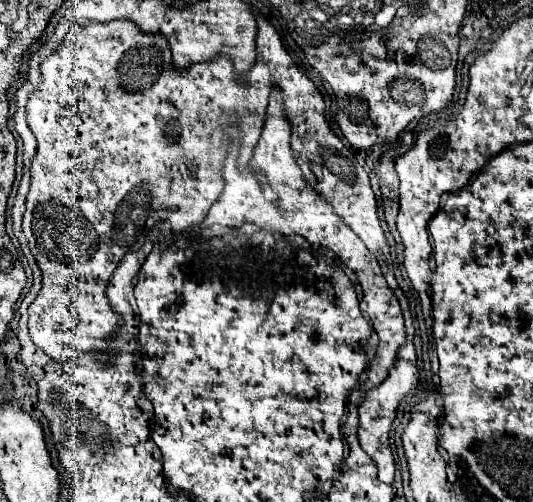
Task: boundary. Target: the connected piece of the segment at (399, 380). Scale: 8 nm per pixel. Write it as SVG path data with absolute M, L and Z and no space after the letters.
M258 16L258 38L256 38L256 64L250 68L250 76L246 76L246 82L248 82L248 88L242 88L238 82L236 82L236 74L234 74L234 66L232 62L226 58L226 56L220 56L218 60L214 62L206 62L206 64L192 64L188 70L184 72L174 72L172 70L172 62L170 62L170 48L168 48L168 42L164 40L164 36L160 34L142 34L138 28L134 28L134 24L130 20L114 20L114 22L108 22L108 24L98 24L98 22L88 22L78 34L68 34L64 38L64 44L52 54L48 56L42 64L40 64L40 72L42 72L42 84L38 88L38 92L34 92L30 96L30 102L28 102L28 126L30 130L34 132L36 140L38 140L38 152L32 160L32 166L30 166L30 172L32 172L32 184L30 184L30 192L28 192L28 198L26 198L26 212L24 212L24 222L22 222L22 232L24 236L28 238L28 244L30 244L30 252L34 254L40 270L42 270L42 290L40 290L40 296L36 296L36 300L30 304L28 312L30 312L30 320L28 320L28 328L30 328L30 336L34 340L34 344L38 348L42 348L48 356L52 356L56 362L66 362L66 360L74 360L78 358L80 354L84 352L98 352L98 350L104 350L106 348L106 340L118 332L118 326L122 324L120 316L110 308L108 304L108 298L106 298L106 284L114 272L114 268L118 266L120 258L130 252L130 250L138 250L140 244L144 244L144 238L148 234L148 230L158 224L160 220L170 220L172 222L172 230L176 232L184 232L186 228L194 226L194 224L200 224L204 220L204 216L208 214L210 206L218 200L218 196L222 194L222 172L220 172L220 164L224 162L224 156L226 156L226 150L228 150L228 142L224 140L220 128L228 122L238 122L240 128L242 128L242 148L240 148L240 158L238 158L238 164L240 168L248 168L248 162L250 162L250 156L252 156L252 150L260 138L260 130L262 130L262 124L264 124L264 114L266 114L266 106L268 106L268 96L270 96L270 90L272 86L278 86L284 94L284 102L286 102L286 114L288 114L288 120L292 124L292 150L294 150L294 158L296 162L300 164L302 168L302 174L304 178L312 184L314 190L318 190L322 196L326 196L326 200L334 206L334 212L338 216L342 216L342 220L362 238L362 242L368 246L368 250L372 254L376 254L380 266L382 266L382 274L386 276L388 280L388 286L394 290L400 306L402 306L402 312L404 312L404 320L406 320L406 334L408 334L408 344L400 350L400 356L398 356L398 364L392 368L392 372L388 374L386 382L382 382L378 388L370 390L366 396L364 396L364 402L360 404L358 412L360 412L360 428L358 428L358 438L360 438L360 446L364 448L364 452L378 464L378 480L380 482L386 482L386 484L392 484L394 482L394 474L396 474L396 464L394 464L394 456L392 456L392 450L390 450L390 428L392 428L392 422L396 418L396 408L398 404L404 400L404 396L408 392L412 392L416 386L418 386L418 366L416 366L416 350L414 350L414 326L412 326L412 314L410 314L410 306L408 306L408 300L406 296L402 294L402 290L398 288L398 284L394 282L392 278L392 266L388 262L390 258L390 250L388 250L388 242L386 242L386 236L382 232L382 226L380 226L380 218L378 218L378 204L376 204L376 196L372 192L372 186L370 186L370 178L368 174L364 172L364 168L358 166L358 158L348 152L348 148L342 144L342 140L338 136L334 136L334 132L330 130L330 124L326 122L326 106L324 106L324 98L322 94L318 92L318 88L296 68L296 64L292 62L290 54L284 50L282 42L280 42L280 36L278 32L264 20L264 16Z

